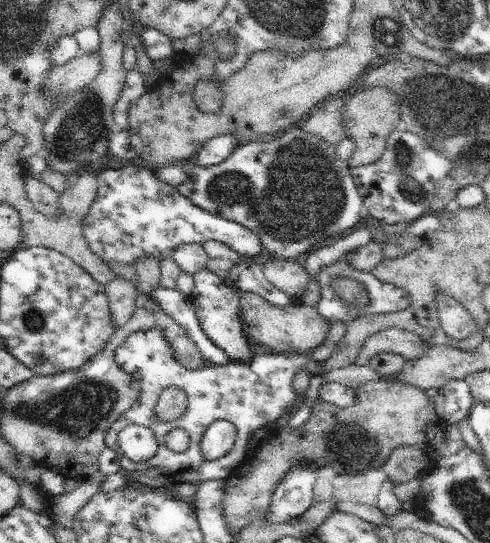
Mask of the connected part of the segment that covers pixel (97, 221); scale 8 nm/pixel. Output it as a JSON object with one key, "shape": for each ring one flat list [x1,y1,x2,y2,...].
{"shape":[[102,165,97,167,95,175,98,191,89,213,83,219,83,234,89,241,90,249,106,263,118,262,128,265,133,264,140,257,146,256,152,256,161,261,164,257,170,257,177,245,196,242,205,247,211,240,228,245,244,259,263,261,265,249,260,236,255,231,232,220,225,220,212,215,201,207,194,205,190,199,180,195,174,187,164,183,157,176,155,168,135,167,133,165,110,168]]}

